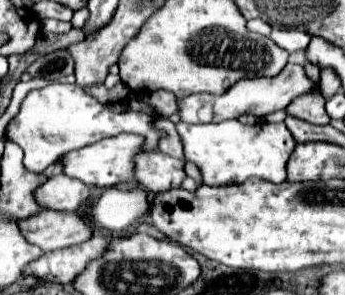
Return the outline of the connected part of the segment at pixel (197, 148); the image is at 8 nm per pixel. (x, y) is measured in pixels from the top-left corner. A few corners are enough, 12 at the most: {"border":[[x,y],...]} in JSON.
{"border":[[176,123],[206,185],[286,179],[284,123]]}

